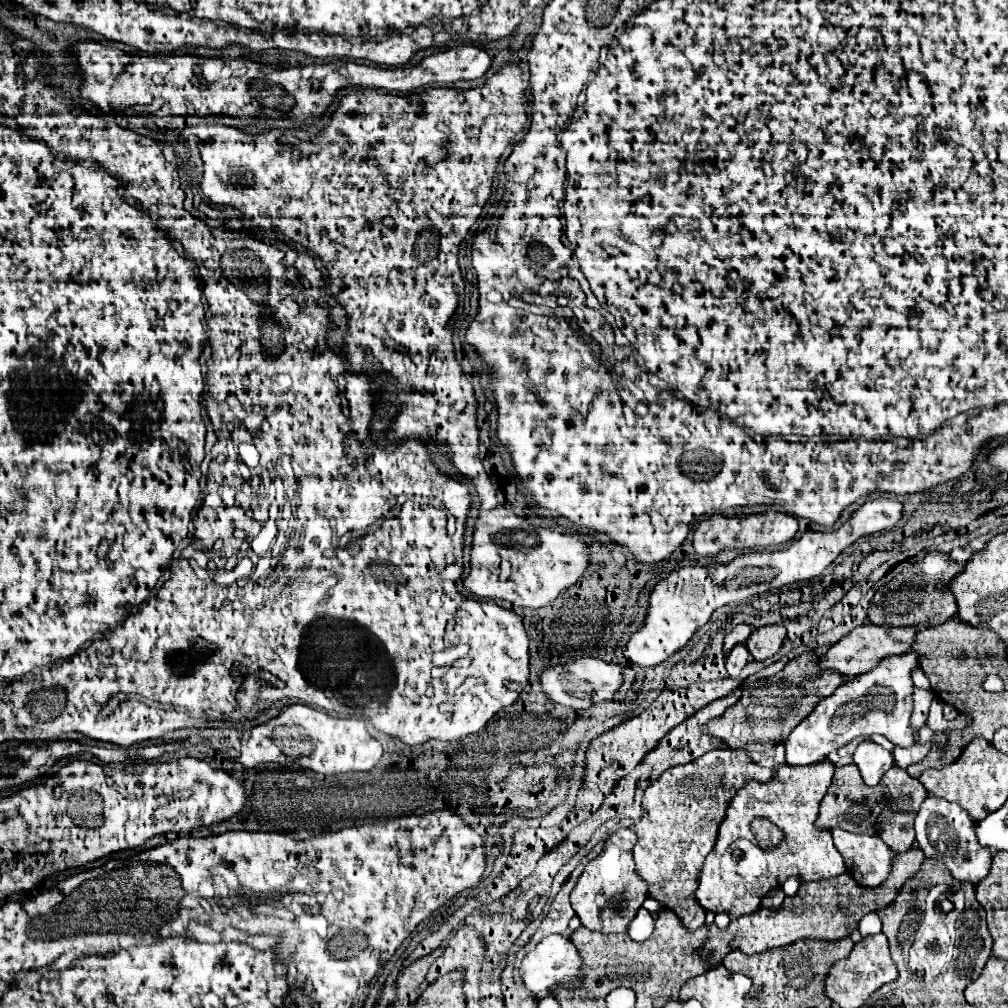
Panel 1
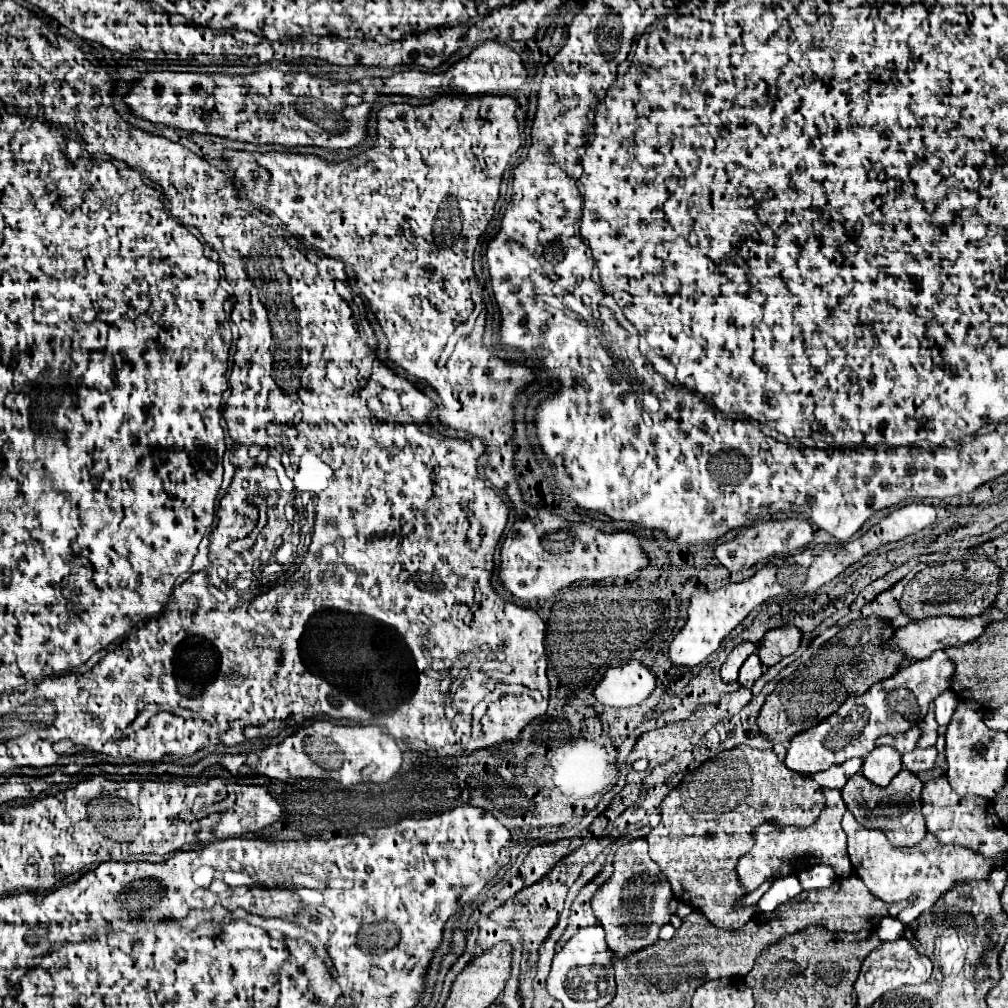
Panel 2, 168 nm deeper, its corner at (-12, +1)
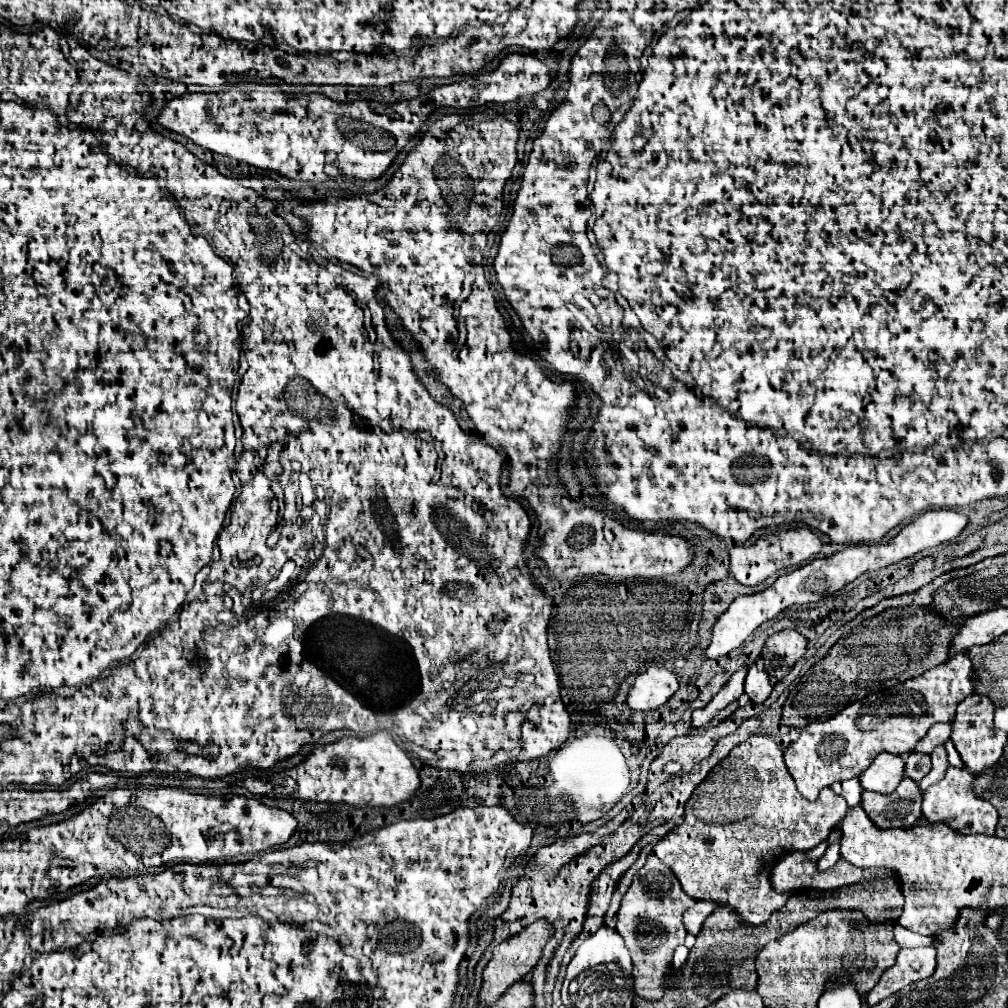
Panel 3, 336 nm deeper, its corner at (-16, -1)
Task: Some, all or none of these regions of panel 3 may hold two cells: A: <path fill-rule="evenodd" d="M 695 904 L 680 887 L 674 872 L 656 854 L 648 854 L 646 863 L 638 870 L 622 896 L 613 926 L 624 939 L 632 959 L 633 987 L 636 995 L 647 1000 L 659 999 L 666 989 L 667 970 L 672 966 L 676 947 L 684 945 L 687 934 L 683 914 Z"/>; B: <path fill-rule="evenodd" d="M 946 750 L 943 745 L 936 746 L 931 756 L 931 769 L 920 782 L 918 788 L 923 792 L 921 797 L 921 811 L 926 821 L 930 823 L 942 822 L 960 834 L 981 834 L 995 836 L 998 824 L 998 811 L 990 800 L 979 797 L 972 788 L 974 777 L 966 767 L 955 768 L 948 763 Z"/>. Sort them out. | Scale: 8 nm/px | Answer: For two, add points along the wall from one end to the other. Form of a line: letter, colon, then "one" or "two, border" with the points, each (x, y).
A: one
B: two, border (949, 765), (945, 769), (943, 776), (936, 783), (930, 785), (923, 793)

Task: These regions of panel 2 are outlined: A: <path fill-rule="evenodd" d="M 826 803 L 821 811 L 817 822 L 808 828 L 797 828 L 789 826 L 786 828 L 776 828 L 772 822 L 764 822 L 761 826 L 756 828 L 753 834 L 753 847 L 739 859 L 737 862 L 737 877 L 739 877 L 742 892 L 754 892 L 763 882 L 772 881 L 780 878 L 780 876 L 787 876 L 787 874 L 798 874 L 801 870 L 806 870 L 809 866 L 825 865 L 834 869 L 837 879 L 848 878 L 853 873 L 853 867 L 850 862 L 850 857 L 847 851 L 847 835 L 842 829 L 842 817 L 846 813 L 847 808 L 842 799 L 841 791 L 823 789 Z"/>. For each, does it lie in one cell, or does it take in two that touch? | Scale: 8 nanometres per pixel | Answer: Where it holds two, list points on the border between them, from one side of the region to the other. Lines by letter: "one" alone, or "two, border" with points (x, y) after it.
A: one

